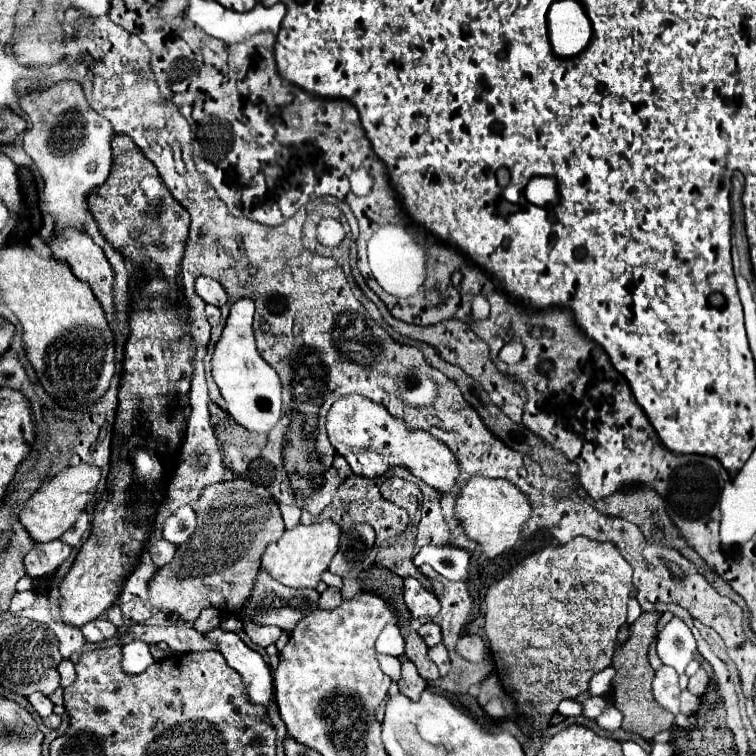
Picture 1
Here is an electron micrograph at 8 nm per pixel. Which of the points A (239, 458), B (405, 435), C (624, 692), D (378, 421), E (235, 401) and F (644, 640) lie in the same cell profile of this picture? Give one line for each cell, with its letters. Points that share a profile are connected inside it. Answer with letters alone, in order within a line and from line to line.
A
B D
C F
E

